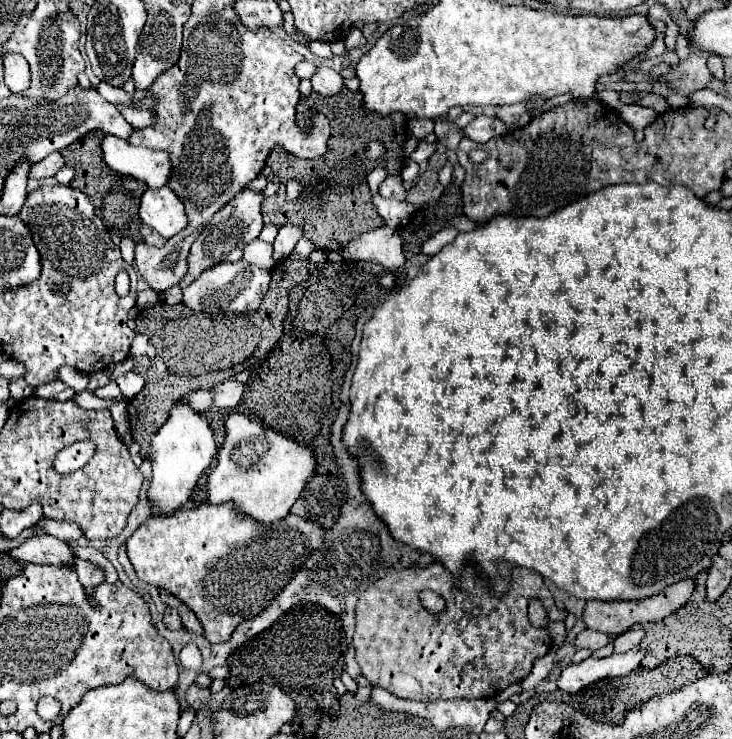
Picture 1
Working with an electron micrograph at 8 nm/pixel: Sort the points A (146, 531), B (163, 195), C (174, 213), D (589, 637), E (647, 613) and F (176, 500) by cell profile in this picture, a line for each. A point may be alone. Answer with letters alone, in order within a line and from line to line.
A
B C
D
E
F

